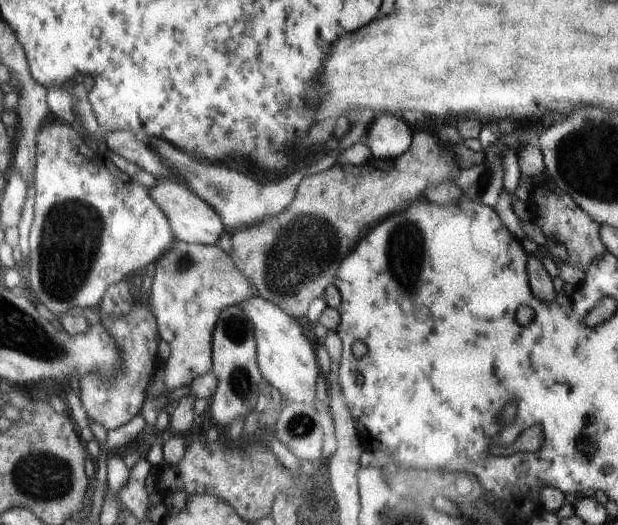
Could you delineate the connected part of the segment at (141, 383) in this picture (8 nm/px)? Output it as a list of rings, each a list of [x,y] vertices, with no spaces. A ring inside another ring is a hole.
[[[140,302],[135,303],[134,309],[123,318],[114,319],[101,317],[101,322],[115,339],[123,357],[123,372],[116,378],[99,381],[94,374],[85,375],[80,379],[80,399],[89,419],[104,426],[108,433],[118,427],[126,425],[134,419],[144,405],[145,389],[149,382],[150,374],[153,372],[158,357],[157,323],[152,312]]]

